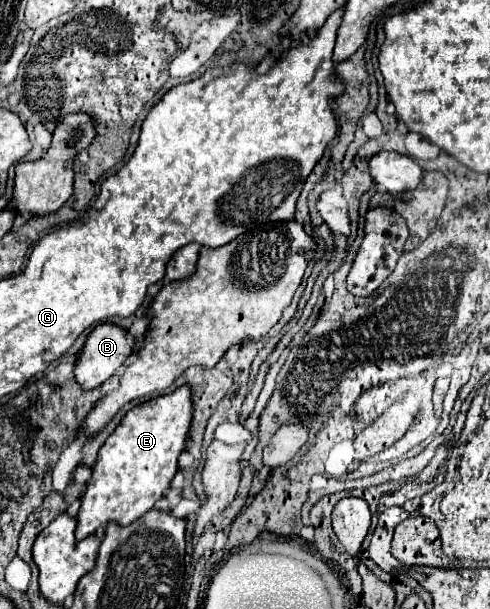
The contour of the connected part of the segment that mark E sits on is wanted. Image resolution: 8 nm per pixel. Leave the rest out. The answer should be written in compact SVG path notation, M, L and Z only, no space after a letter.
M189 387L149 399L125 413L117 429L101 445L97 461L91 467L93 475L85 485L81 509L77 513L77 541L93 535L109 521L129 525L153 509L155 501L163 497L169 489L169 481L177 473L177 457L181 455L187 439L191 413L193 403Z

